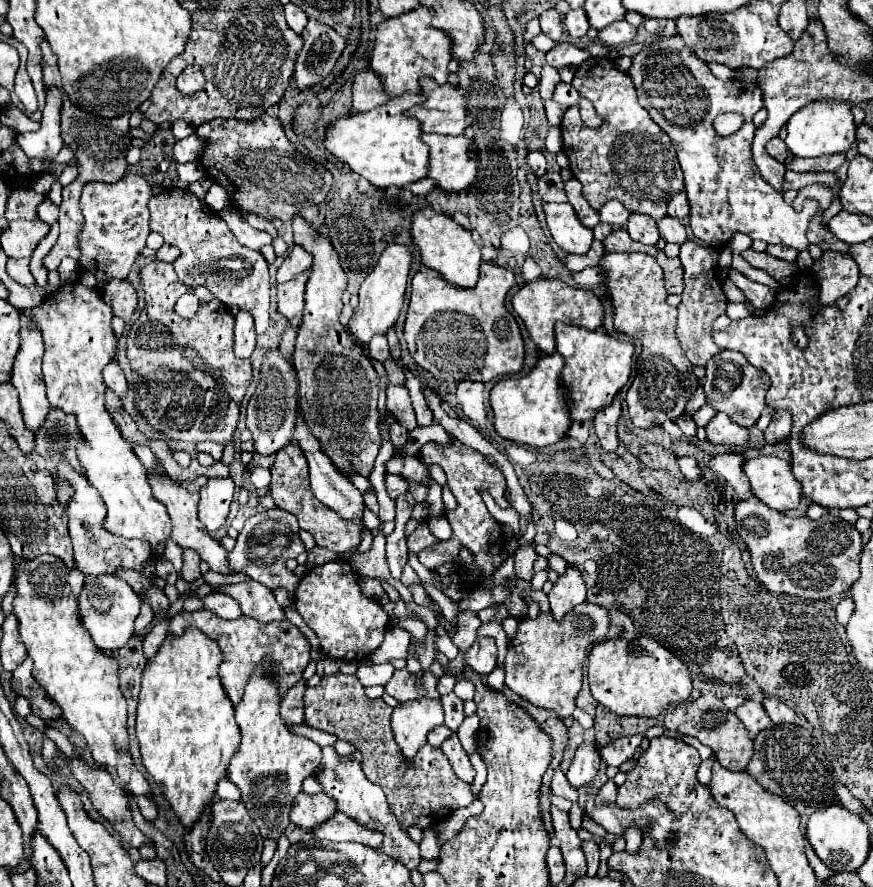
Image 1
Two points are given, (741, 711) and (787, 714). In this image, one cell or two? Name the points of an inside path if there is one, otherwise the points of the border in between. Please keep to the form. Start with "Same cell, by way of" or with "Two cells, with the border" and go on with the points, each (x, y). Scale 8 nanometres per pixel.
Two cells, with the border (762, 703), (762, 706), (765, 708), (765, 711), (767, 712), (767, 715), (769, 715), (769, 717), (771, 718), (772, 724)

